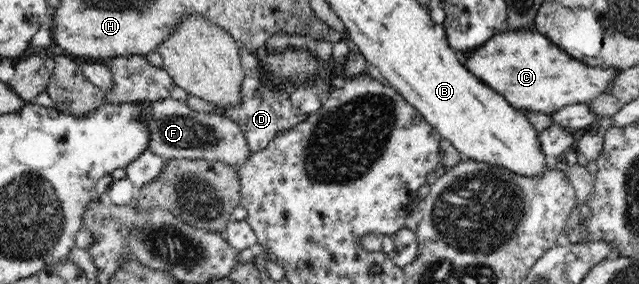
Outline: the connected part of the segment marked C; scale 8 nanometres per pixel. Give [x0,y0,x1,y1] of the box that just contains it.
[462,29,619,115]

